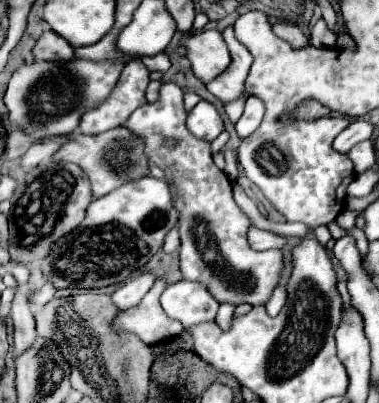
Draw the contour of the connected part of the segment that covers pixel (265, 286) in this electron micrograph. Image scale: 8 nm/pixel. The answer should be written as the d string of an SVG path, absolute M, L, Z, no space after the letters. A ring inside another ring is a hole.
M131 60L131 62L129 62L129 64L125 66L125 70L121 72L121 78L119 78L119 82L117 82L117 86L115 86L115 90L111 92L111 96L109 96L109 98L107 98L107 100L105 100L105 102L103 102L103 104L99 106L99 108L95 108L95 110L91 110L91 112L87 112L87 114L83 116L83 120L85 120L85 122L81 120L81 132L85 132L85 134L89 134L89 116L97 116L97 118L113 118L113 116L121 116L121 120L123 120L123 116L125 116L125 120L127 120L127 122L125 122L125 126L127 126L127 128L129 128L129 130L131 130L133 134L139 134L139 136L143 136L143 138L145 138L145 152L147 152L147 156L149 156L149 160L151 160L153 164L157 164L157 166L161 166L161 168L165 170L165 178L167 178L167 182L169 182L169 186L171 186L171 192L173 192L173 202L175 202L175 206L177 206L177 210L181 212L181 216L179 216L179 234L181 234L181 248L179 248L179 264L181 264L181 274L183 274L183 278L185 278L185 280L195 280L195 282L201 282L201 284L205 284L205 286L207 286L207 290L209 290L209 294L213 294L213 298L217 298L217 302L221 302L221 304L223 304L223 302L227 302L227 304L233 304L233 306L237 306L237 304L243 304L243 302L247 302L247 304L253 304L253 306L255 306L255 304L267 304L267 300L269 300L269 296L271 296L271 292L273 292L273 288L275 288L275 286L277 286L277 282L279 282L279 274L281 274L281 268L283 268L283 258L281 258L281 252L255 252L255 250L251 250L251 248L249 248L249 244L247 244L247 230L249 230L249 228L253 226L253 222L251 222L251 218L249 218L249 216L247 216L247 214L245 214L245 212L243 212L243 210L241 210L241 208L237 206L237 202L233 200L233 188L231 188L231 182L229 182L229 178L227 178L227 174L225 174L223 170L219 170L219 168L215 166L215 162L213 162L213 156L211 156L211 144L209 144L207 140L199 140L199 138L195 137L187 129L186 127L187 112L185 112L185 108L183 108L183 90L181 90L181 88L177 86L177 84L173 84L173 82L167 82L167 84L163 84L163 86L161 86L161 94L159 94L159 100L157 100L157 102L153 102L153 104L145 104L145 102L147 102L147 100L145 100L145 88L147 88L147 84L149 84L149 70L145 68L145 64L143 64L141 60ZM171 139L177 139L177 144L175 144L175 146L169 146L169 148L167 148L167 146L163 146L163 144L165 144L167 140L171 140Z

